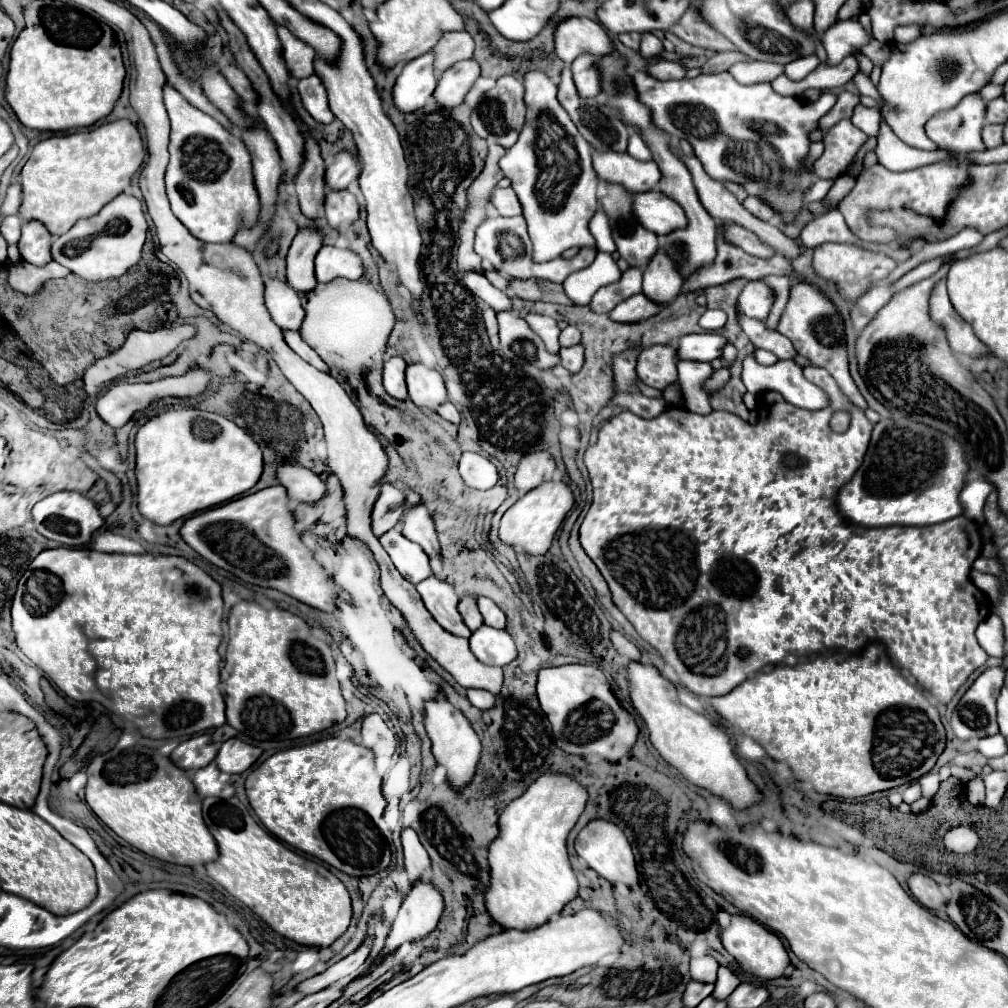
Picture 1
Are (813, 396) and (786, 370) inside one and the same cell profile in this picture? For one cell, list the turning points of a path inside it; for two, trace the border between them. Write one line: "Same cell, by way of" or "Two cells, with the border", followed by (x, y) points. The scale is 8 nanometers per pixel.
Same cell, by way of (794, 370), (788, 365)

